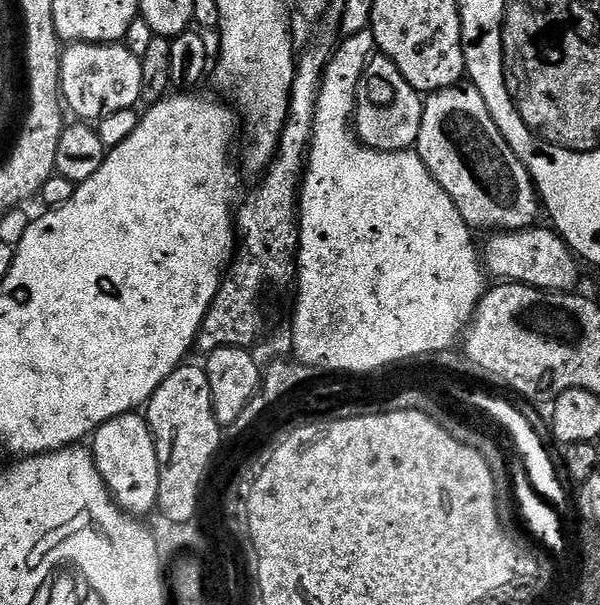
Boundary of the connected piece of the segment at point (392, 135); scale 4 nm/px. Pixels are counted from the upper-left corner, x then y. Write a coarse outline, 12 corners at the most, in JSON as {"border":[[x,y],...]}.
{"border":[[373,54],[356,90],[354,130],[376,151],[415,148],[421,92]]}

